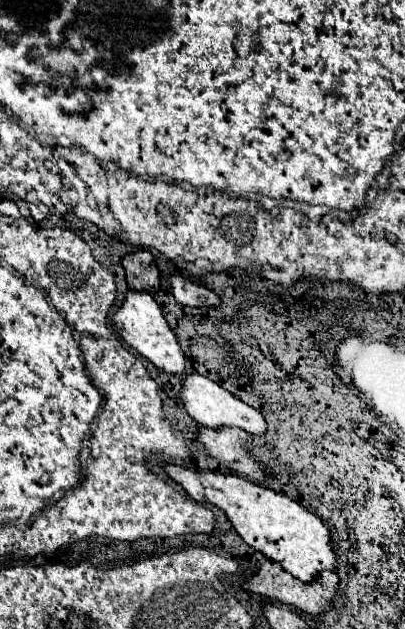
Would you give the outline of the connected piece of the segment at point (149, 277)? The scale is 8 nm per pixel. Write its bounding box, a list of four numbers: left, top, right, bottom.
[121,251,161,293]

